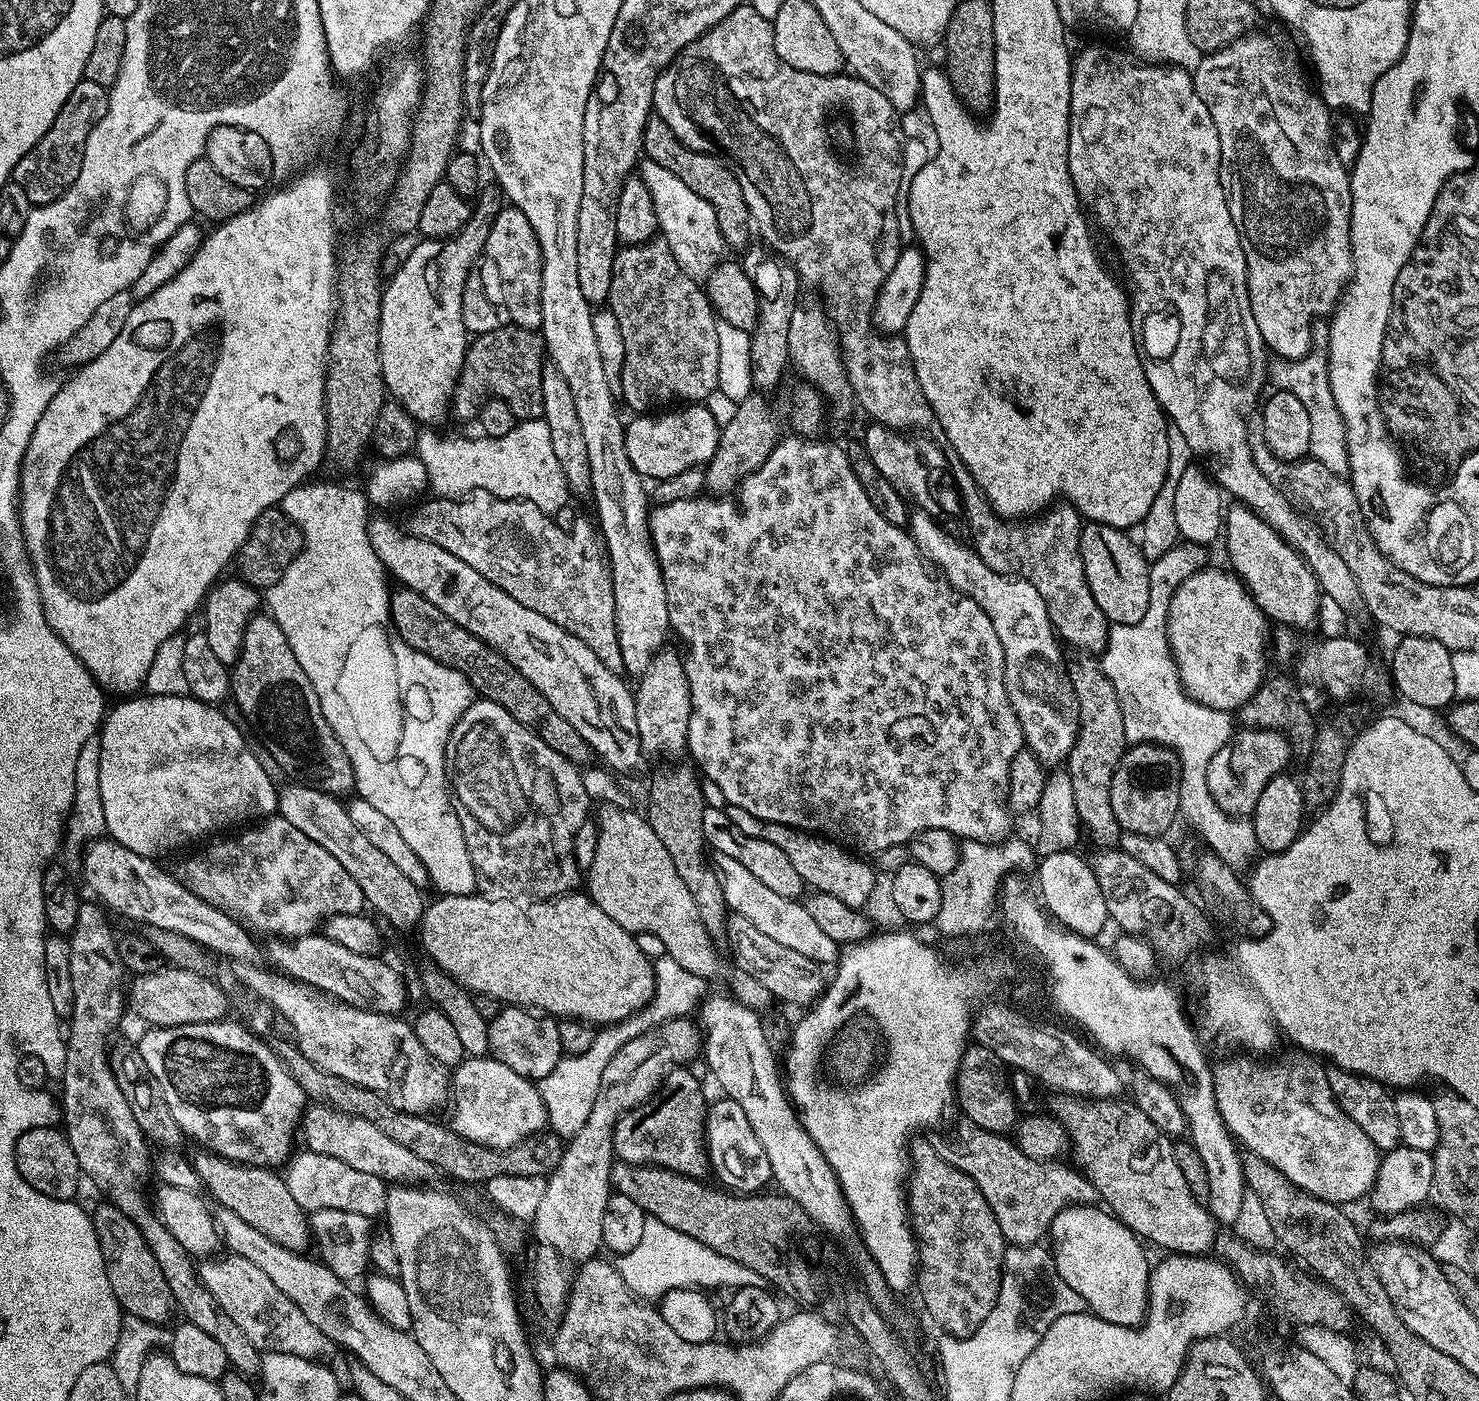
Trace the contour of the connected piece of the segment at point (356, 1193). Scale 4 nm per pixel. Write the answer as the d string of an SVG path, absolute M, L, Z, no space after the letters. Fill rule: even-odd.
M307 1150L299 1152L289 1159L282 1175L294 1202L298 1202L298 1206L305 1212L311 1214L318 1210L350 1210L369 1218L379 1217L383 1213L388 1188L380 1177L365 1174L363 1170L354 1170L354 1166L346 1166L346 1162L326 1154Z

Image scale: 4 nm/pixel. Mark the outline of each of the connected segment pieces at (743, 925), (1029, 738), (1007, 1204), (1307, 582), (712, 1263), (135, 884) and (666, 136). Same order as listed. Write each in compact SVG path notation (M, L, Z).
M729 915L728 943L730 956L736 967L750 974L750 978L758 978L758 982L762 982L762 986L766 986L766 990L770 990L770 994L777 1001L785 1000L788 1004L811 1006L826 987L826 976L820 973L823 972L821 965L774 942L768 935L762 934L762 930L757 930L747 918Z
M913 511L907 527L914 546L918 546L921 558L947 580L954 591L970 597L986 610L986 618L994 622L998 642L1002 642L1006 694L1022 726L1027 751L1034 753L1046 766L1063 765L1080 729L1080 711L1070 686L1066 656L1060 653L1061 645L1042 594L1038 594L1023 576L1003 576L990 570L975 548L965 541L964 545L955 540L940 524L943 523L935 516Z
M971 1122L963 1123L956 1128L956 1141L949 1146L948 1152L943 1153L944 1160L965 1172L976 1183L978 1190L982 1190L982 1198L986 1198L1005 1241L1009 1245L1017 1248L1039 1245L1043 1241L1040 1239L1043 1236L1045 1239L1049 1235L1054 1218L1064 1208L1097 1203L1096 1188L1088 1181L1083 1171L1077 1170L1075 1167L1067 1168L1064 1162L1045 1162L1030 1158L1026 1154L1022 1154L1022 1150L1013 1141L1011 1144L1007 1135L984 1130Z
M1239 502L1231 506L1222 531L1231 571L1248 585L1248 592L1269 621L1297 630L1310 627L1320 612L1322 593L1307 561L1252 509Z
M654 1216L645 1219L638 1246L634 1246L629 1252L619 1253L614 1263L629 1290L645 1302L659 1301L670 1290L679 1288L739 1290L749 1287L750 1284L746 1266L738 1266L734 1258L726 1258L726 1254L718 1254L718 1250L702 1246L698 1238L690 1238L690 1234L674 1230L674 1226L666 1226L666 1222L660 1222Z
M101 838L92 841L83 849L84 856L84 880L88 883L88 888L93 892L95 899L113 913L121 912L130 920L138 920L142 924L150 924L150 928L164 932L174 932L179 936L184 936L188 940L193 940L201 948L209 948L212 952L217 952L220 956L229 956L232 960L244 960L240 962L252 962L256 956L256 944L252 941L253 933L232 913L224 911L222 908L215 908L210 902L198 898L188 889L188 885L183 880L172 876L164 868L159 868L155 859L134 854L134 850L126 850L117 840L111 838Z
M655 114L649 116L646 122L643 155L658 162L658 166L666 166L670 174L678 174L678 178L682 178L682 182L686 182L686 186L690 186L694 194L702 194L702 198L706 198L706 202L714 206L714 214L718 214L718 228L722 230L722 238L729 249L743 250L749 247L753 239L751 236L754 236L752 216L748 213L742 186L738 186L738 178L720 157L711 152L687 148L676 137L674 130L670 130L670 126L666 126L666 122L662 122L662 118Z

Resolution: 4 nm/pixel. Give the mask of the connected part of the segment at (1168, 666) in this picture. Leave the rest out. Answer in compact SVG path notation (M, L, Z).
M1177 542L1173 548L1166 550L1166 554L1162 554L1162 558L1149 563L1150 602L1146 606L1146 614L1142 614L1139 622L1134 622L1136 628L1112 624L1116 632L1109 627L1108 645L1099 653L1098 659L1100 668L1114 686L1114 694L1118 694L1118 702L1122 706L1122 726L1129 745L1161 744L1175 750L1180 759L1180 816L1200 831L1213 855L1222 858L1231 868L1240 870L1244 863L1247 865L1257 855L1260 848L1254 826L1251 819L1227 816L1214 800L1214 794L1210 794L1206 780L1210 758L1214 758L1214 754L1218 754L1218 750L1222 750L1222 746L1226 746L1234 735L1233 717L1198 703L1185 692L1178 670L1172 672L1176 663L1170 646L1164 648L1168 628L1160 628L1160 620L1168 620L1164 616L1164 600L1174 598L1172 588L1178 590L1190 574L1205 567L1204 552L1206 548L1203 544Z

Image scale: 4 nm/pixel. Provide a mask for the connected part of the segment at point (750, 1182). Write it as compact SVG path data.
M728 1097L720 1098L713 1107L707 1109L705 1115L705 1147L708 1153L709 1167L720 1178L719 1183L727 1186L731 1191L738 1194L756 1194L763 1191L767 1183L772 1180L770 1160L768 1159L758 1136L754 1134L753 1127L747 1121L746 1112L738 1102Z

